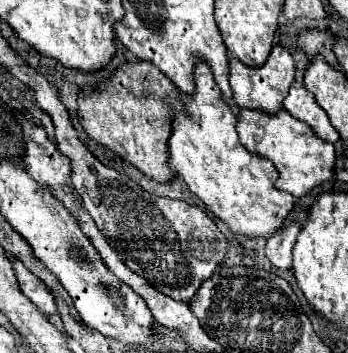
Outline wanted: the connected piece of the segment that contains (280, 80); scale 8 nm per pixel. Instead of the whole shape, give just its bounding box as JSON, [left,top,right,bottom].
[230,45,294,115]

